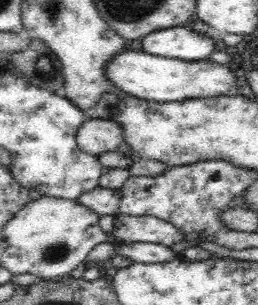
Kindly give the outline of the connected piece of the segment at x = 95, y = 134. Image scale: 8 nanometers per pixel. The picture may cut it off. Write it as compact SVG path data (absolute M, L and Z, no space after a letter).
M90 119L76 137L79 148L92 155L117 150L123 142L123 128L112 121Z

